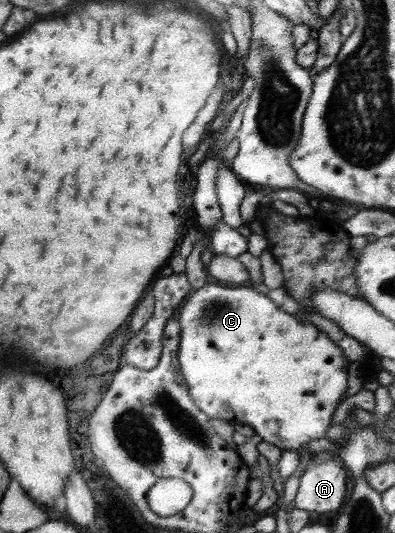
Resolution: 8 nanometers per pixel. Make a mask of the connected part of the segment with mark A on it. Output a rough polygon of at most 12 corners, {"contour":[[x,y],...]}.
{"contour":[[339,457],[309,464],[294,505],[338,515],[347,477]]}

